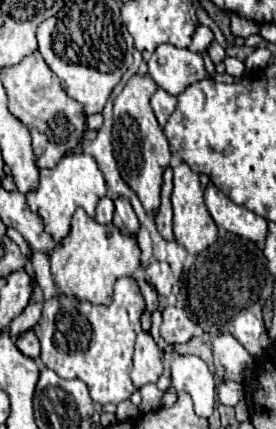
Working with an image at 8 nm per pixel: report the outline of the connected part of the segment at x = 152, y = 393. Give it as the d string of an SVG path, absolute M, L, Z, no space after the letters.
M145 384L139 392L142 398L142 402L138 407L140 412L147 413L159 408L162 391L155 384Z

